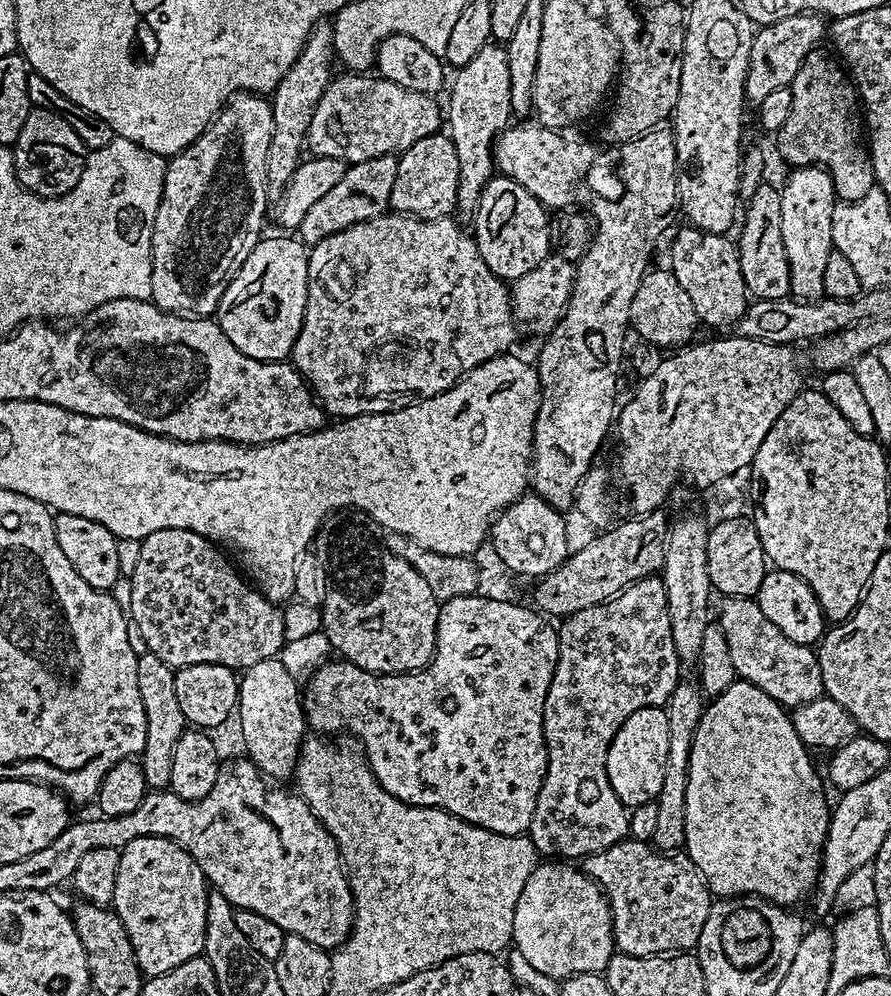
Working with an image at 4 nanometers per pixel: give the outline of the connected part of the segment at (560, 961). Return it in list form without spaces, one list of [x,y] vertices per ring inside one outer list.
[[[540,862],[535,870],[530,874],[530,878],[522,886],[522,894],[516,903],[516,913],[514,914],[514,926],[512,927],[512,938],[514,946],[526,954],[526,962],[530,966],[535,966],[537,970],[542,970],[542,974],[550,974],[555,978],[567,978],[575,973],[603,973],[608,967],[608,959],[614,955],[614,941],[612,938],[612,911],[608,909],[608,898],[604,895],[599,883],[591,880],[579,867],[571,868],[568,862]]]

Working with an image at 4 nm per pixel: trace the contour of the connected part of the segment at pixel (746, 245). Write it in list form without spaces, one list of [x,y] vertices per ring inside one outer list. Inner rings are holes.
[[[762,182],[752,196],[747,197],[748,209],[743,209],[740,240],[736,244],[738,262],[742,266],[742,278],[749,297],[757,300],[782,298],[791,293],[790,266],[786,258],[786,246],[782,242],[782,198],[777,185]]]

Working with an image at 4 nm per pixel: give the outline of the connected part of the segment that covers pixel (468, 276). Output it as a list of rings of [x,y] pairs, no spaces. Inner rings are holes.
[[[385,214],[377,216],[374,220],[364,220],[360,224],[351,224],[346,230],[338,234],[330,234],[322,242],[311,245],[308,253],[308,301],[304,311],[304,321],[302,330],[292,347],[291,363],[299,370],[301,376],[308,382],[308,387],[312,389],[313,397],[318,401],[325,413],[332,418],[351,418],[354,416],[373,416],[375,412],[388,412],[388,402],[396,396],[406,396],[413,401],[417,399],[415,394],[410,394],[406,386],[400,390],[378,390],[370,392],[368,390],[368,368],[370,368],[370,358],[366,346],[384,346],[384,332],[402,332],[412,334],[411,342],[426,342],[426,340],[414,340],[416,334],[438,334],[440,338],[448,340],[444,342],[448,348],[444,354],[440,354],[440,366],[442,366],[442,380],[440,386],[446,386],[444,380],[450,378],[450,382],[457,382],[465,372],[475,368],[476,365],[486,362],[490,358],[507,353],[508,348],[516,340],[517,321],[512,314],[512,301],[510,299],[510,288],[499,276],[495,276],[488,269],[486,262],[482,262],[482,254],[478,254],[478,246],[471,235],[460,232],[460,228],[455,224],[455,219],[445,218],[442,220],[418,220],[414,216],[403,214]]]

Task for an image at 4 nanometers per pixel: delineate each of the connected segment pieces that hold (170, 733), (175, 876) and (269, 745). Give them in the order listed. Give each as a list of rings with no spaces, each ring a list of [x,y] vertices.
[[[144,650],[136,657],[138,666],[138,694],[142,694],[142,706],[146,710],[146,746],[138,757],[147,787],[152,790],[164,790],[169,787],[170,766],[174,766],[174,746],[178,738],[186,731],[186,721],[178,694],[174,691],[176,673],[162,658],[153,652]]]
[[[153,836],[134,838],[119,854],[111,907],[126,926],[141,973],[161,976],[201,955],[208,892],[196,859],[174,841]]]
[[[278,658],[270,660],[263,660],[262,662],[254,662],[254,666],[243,669],[242,675],[238,680],[238,717],[240,716],[240,736],[244,739],[244,748],[246,751],[247,759],[251,760],[256,765],[257,771],[263,774],[269,781],[280,782],[276,780],[284,780],[293,775],[296,771],[296,761],[300,759],[300,745],[306,736],[306,717],[304,715],[304,705],[302,703],[302,692],[298,687],[297,677],[292,676],[287,670],[283,662]]]

